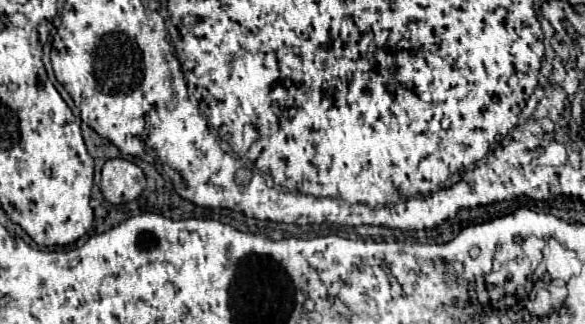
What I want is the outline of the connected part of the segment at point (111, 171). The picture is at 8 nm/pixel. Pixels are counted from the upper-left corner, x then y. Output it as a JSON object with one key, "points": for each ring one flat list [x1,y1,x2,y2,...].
{"points":[[111,158,105,162,101,172,101,192,105,200,111,204,125,204,135,200,143,188,145,174,137,164,125,158]]}

